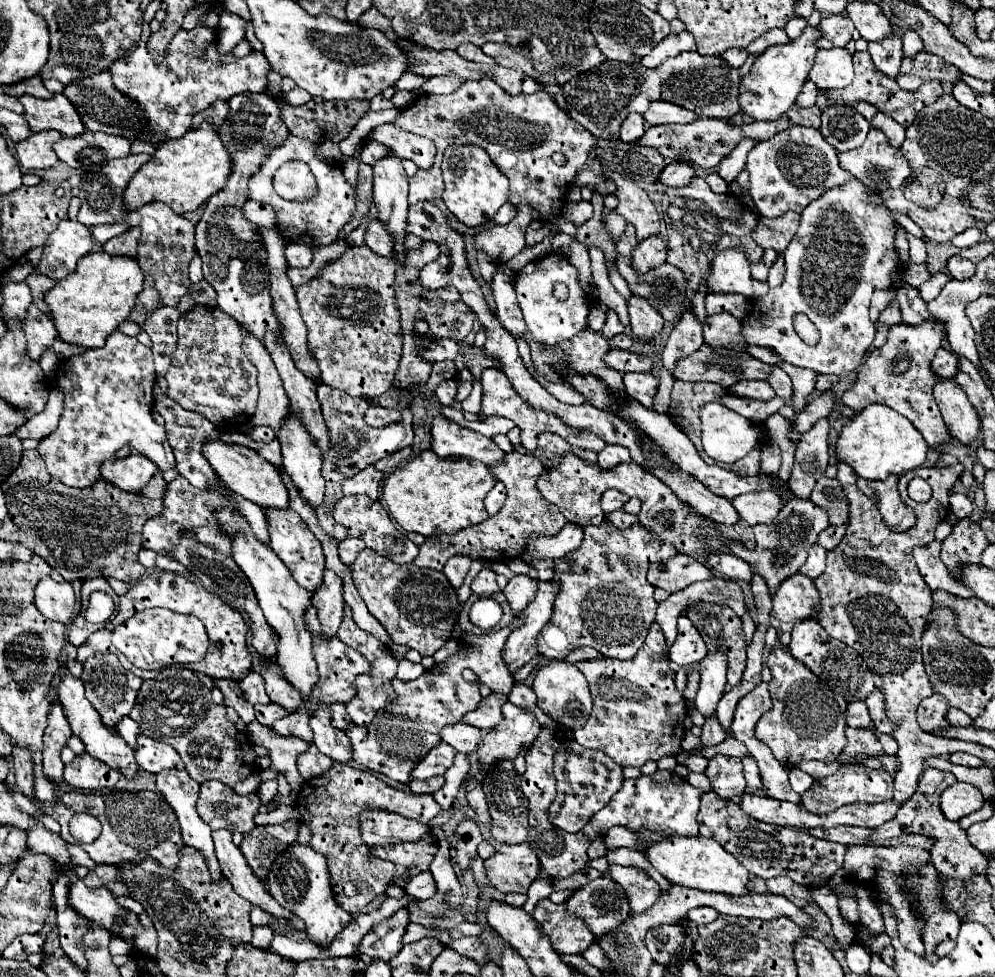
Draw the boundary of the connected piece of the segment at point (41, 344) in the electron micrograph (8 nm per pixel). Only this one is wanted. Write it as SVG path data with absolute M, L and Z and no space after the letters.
M30 305L28 309L24 333L28 337L28 355L34 361L40 361L42 353L50 349L56 339L56 327L52 325L52 319L42 313L36 305Z

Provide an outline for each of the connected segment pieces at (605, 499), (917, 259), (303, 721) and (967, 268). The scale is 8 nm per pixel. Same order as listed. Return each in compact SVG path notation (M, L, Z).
M608 489L608 491L604 491L604 495L602 495L602 511L608 515L608 513L612 513L612 511L616 511L616 509L622 509L628 499L630 499L630 497L628 497L626 493L620 493L618 489Z
M906 233L906 239L910 243L910 261L912 263L924 263L926 261L926 245L922 239Z
M304 705L296 713L286 715L284 719L276 721L272 725L272 731L276 735L282 735L282 737L292 735L292 737L298 737L298 739L302 739L306 743L312 743L312 729L308 725L308 711L304 709Z
M954 255L954 257L950 257L950 259L946 261L946 271L948 271L954 279L968 279L968 277L972 277L974 269L976 269L976 265L974 265L972 261L962 259L962 257L958 257L958 255Z

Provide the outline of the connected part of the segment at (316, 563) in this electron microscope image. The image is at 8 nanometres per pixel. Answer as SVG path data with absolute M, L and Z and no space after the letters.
M264 509L266 521L268 521L268 535L270 535L270 547L280 555L280 559L286 563L286 567L292 571L294 579L314 593L320 587L322 573L324 573L324 553L320 549L320 543L310 533L310 529L304 525L300 515L292 509Z

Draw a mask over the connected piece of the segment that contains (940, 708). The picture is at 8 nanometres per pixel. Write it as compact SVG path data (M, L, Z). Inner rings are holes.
M930 695L928 699L922 701L922 705L918 707L916 711L916 717L918 717L918 725L924 729L924 731L932 731L932 729L942 729L942 727L948 727L948 721L946 721L946 711L948 711L948 701L944 701L940 695Z

